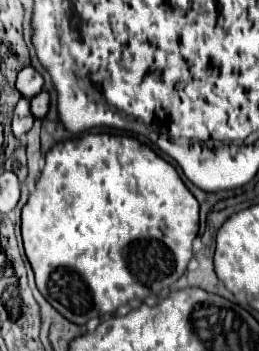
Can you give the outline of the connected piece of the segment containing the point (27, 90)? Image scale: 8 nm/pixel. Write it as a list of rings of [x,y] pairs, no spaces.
[[[28,65],[28,67],[24,67],[24,69],[18,73],[16,87],[18,87],[18,91],[20,91],[24,97],[32,99],[34,95],[38,95],[38,93],[42,91],[42,87],[44,87],[44,77],[42,77],[34,67]]]

